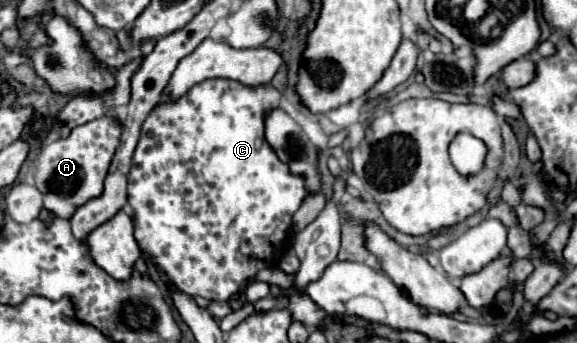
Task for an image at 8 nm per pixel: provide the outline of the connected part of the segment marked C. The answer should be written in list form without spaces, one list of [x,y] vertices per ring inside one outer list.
[[[206,79],[192,87],[182,99],[176,103],[158,103],[154,111],[148,115],[148,119],[142,125],[140,141],[136,145],[134,157],[132,157],[132,167],[128,173],[128,205],[132,209],[134,217],[134,237],[138,241],[138,247],[142,251],[142,257],[146,263],[158,267],[158,277],[164,283],[170,283],[176,291],[182,293],[192,293],[190,297],[206,297],[208,301],[228,301],[234,293],[240,293],[246,289],[250,281],[258,275],[258,271],[278,265],[282,255],[288,249],[290,243],[290,229],[292,229],[292,215],[298,211],[302,205],[304,197],[308,195],[306,183],[302,175],[290,173],[288,165],[282,163],[276,155],[276,151],[268,145],[264,137],[264,121],[268,113],[272,113],[280,105],[280,91],[268,85],[258,85],[258,87],[248,87],[232,79]]]

